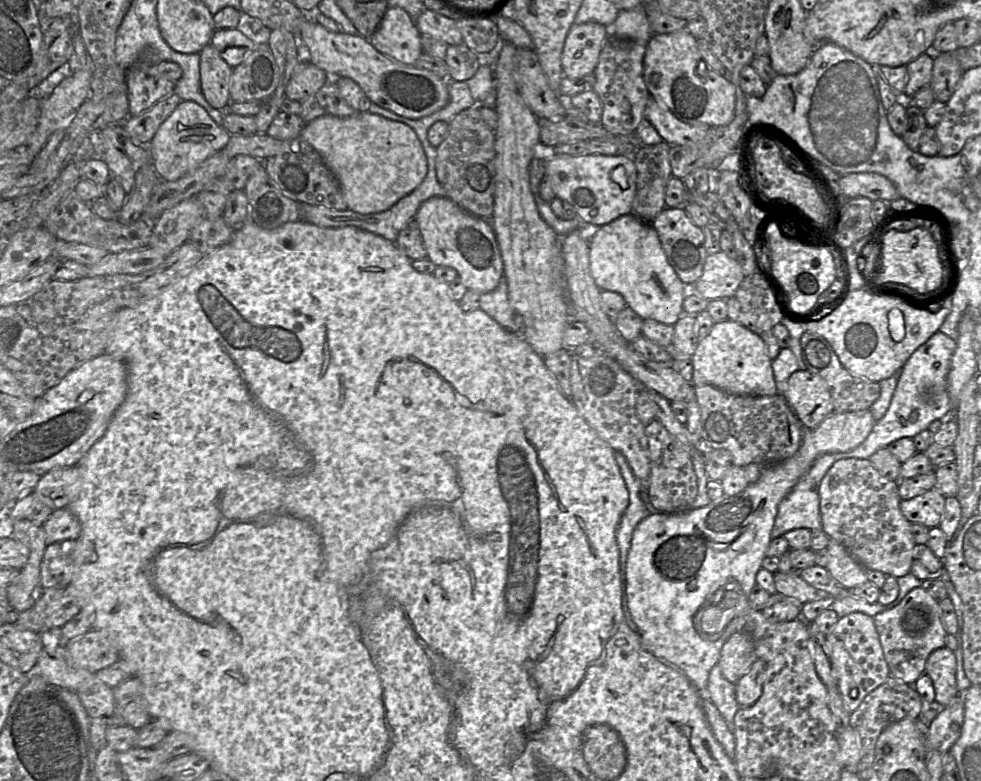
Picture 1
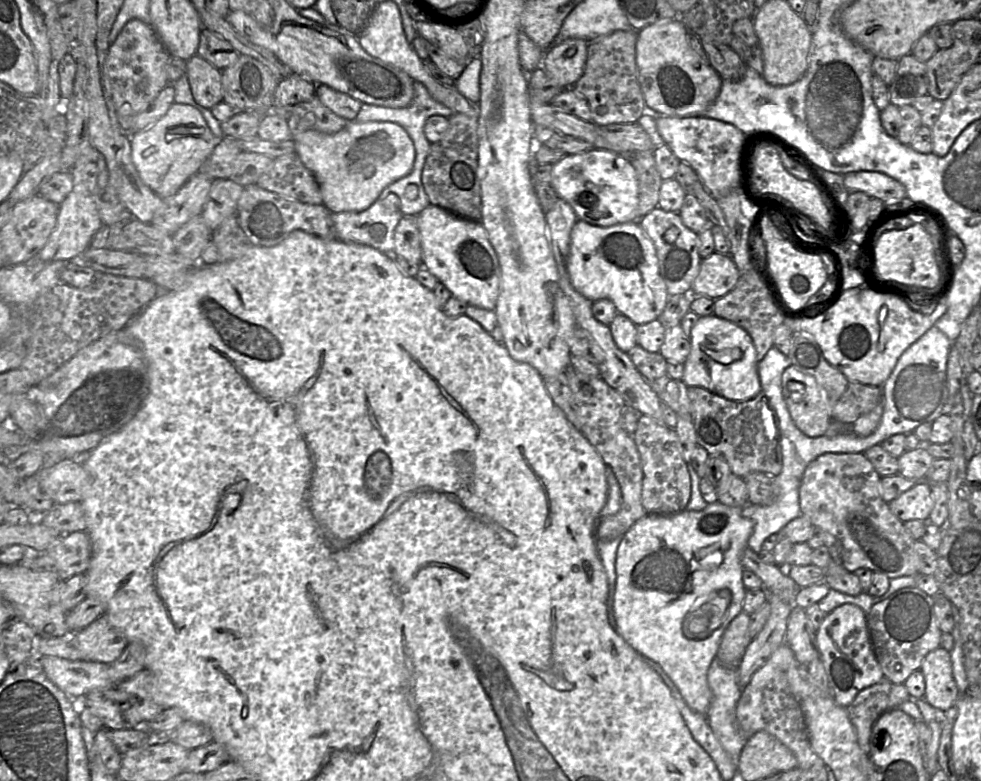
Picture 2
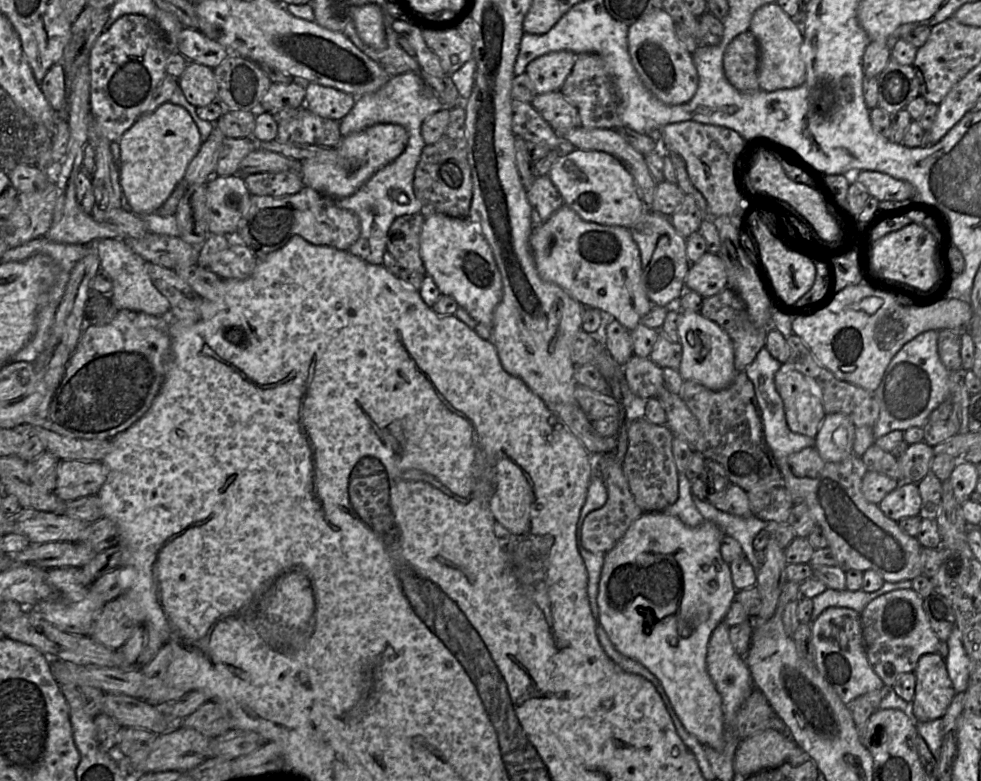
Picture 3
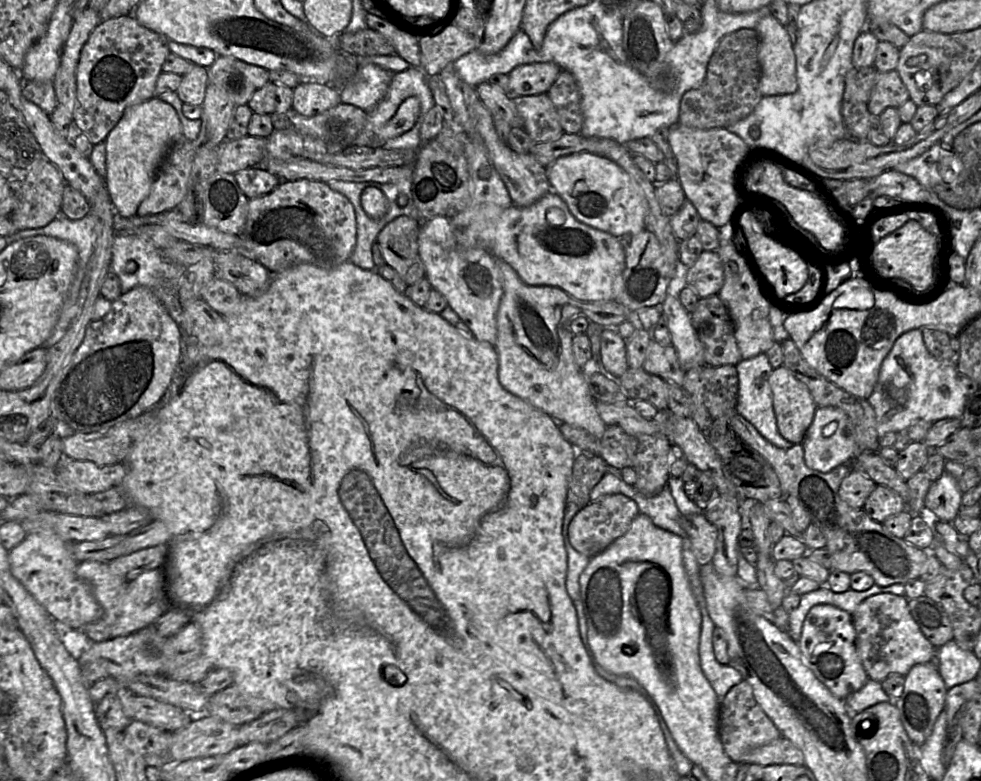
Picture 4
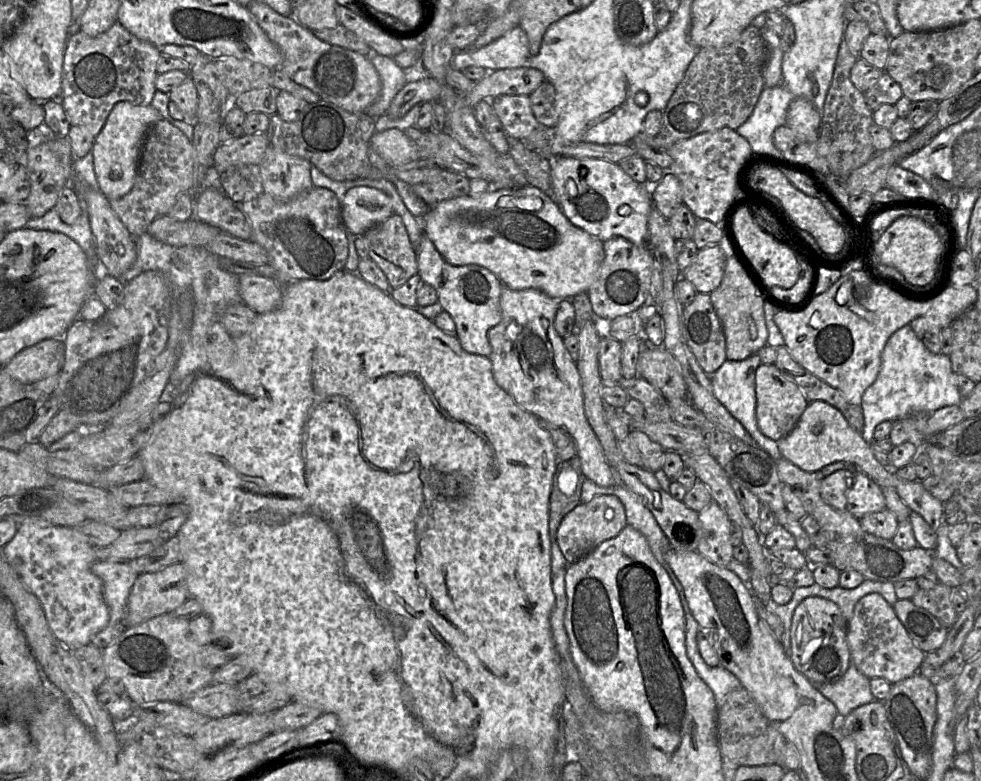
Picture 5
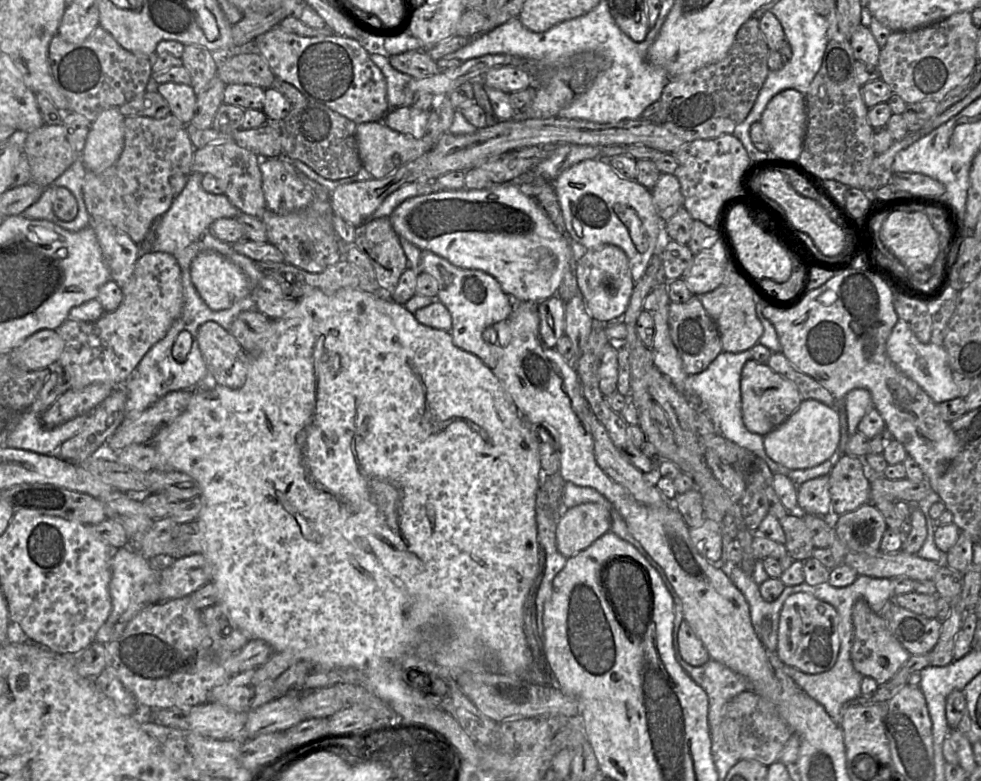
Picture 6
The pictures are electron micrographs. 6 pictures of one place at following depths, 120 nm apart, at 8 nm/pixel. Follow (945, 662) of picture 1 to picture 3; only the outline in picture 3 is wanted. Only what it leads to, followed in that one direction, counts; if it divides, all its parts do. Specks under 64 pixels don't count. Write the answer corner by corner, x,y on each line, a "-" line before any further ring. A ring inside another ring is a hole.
937,652
924,654
913,673
916,676
916,686
910,705
916,720
927,722
943,718
956,694
945,659

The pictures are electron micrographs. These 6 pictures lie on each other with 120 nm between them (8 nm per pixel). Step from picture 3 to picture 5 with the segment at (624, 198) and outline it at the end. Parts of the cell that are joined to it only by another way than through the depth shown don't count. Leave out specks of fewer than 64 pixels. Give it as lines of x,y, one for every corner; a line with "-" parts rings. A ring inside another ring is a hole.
555,157
551,162
551,180
553,199
574,226
602,242
623,237
648,247
648,216
653,207
651,185
637,183
617,163
577,157

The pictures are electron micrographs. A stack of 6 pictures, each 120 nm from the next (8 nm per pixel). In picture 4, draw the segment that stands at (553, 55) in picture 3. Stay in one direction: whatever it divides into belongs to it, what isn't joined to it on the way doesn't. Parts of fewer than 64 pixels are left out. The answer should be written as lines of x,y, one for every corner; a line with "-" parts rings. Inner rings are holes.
553,62
518,65
510,73
509,93
512,96
545,94
555,82
561,67

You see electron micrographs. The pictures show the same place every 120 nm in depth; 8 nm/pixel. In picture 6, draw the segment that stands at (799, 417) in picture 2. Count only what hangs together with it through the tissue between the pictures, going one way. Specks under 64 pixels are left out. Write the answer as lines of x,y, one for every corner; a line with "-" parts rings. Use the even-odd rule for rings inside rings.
748,360
743,366
740,381
742,417
746,428
761,436
784,423
803,399
793,382
774,372
766,363

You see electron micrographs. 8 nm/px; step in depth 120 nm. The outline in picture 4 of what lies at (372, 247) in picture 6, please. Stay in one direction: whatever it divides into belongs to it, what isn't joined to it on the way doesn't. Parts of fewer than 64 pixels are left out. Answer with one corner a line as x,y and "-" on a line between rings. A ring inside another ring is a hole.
398,216
389,222
376,238
385,263
393,268
408,286
425,277
425,267
418,252
420,227
420,220

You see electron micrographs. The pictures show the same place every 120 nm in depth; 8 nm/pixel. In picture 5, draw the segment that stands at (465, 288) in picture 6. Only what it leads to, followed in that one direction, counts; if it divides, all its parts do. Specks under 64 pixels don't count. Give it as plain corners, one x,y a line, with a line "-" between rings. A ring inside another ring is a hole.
422,235
417,249
418,274
422,281
431,285
438,294
438,303
450,314
456,325
456,337
461,347
470,354
489,357
492,347
488,332
502,319
501,293
503,283
489,269
469,264
455,266
449,264
436,249
434,243

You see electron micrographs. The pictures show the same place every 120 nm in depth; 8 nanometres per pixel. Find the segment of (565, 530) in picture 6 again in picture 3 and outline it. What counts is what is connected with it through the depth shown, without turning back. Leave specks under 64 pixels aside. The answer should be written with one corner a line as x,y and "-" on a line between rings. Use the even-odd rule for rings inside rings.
614,452
591,456
596,456
595,466
606,485
607,501
601,508
586,515
580,527
579,542
583,548
590,552
603,553
609,552
624,536
631,524
644,512
636,504
622,466
615,460

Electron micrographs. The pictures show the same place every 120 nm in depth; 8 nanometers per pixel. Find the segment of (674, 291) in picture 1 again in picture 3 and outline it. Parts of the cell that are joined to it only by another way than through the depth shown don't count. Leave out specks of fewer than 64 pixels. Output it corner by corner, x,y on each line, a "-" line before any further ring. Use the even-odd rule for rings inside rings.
569,206
560,207
547,221
535,224
530,236
535,264
542,280
552,282
587,308
597,308
632,332
653,306
643,284
640,251
629,228
583,220

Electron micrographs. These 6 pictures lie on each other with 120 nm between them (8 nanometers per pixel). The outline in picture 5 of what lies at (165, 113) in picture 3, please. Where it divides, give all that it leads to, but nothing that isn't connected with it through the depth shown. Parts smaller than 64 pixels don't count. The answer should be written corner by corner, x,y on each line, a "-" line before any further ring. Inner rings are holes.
119,101
114,105
102,130
94,138
92,147
93,164
98,182
98,189
100,189
109,200
119,199
132,189
145,135
149,127
159,119
163,118
161,118
158,110
152,105
139,106
128,101

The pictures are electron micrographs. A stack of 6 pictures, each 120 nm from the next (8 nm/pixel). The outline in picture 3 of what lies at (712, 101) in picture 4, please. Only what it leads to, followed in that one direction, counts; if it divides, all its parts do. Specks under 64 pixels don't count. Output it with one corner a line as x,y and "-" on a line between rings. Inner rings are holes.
751,31
740,33
728,44
723,55
723,70
738,91
753,93
760,90
760,49

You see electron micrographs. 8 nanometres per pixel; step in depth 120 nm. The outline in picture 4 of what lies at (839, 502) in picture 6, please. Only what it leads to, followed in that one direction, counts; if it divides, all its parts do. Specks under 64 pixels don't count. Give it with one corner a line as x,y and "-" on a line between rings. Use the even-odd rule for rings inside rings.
877,485
867,498
863,510
872,519
882,523
890,516
908,510
908,506
896,491
884,485

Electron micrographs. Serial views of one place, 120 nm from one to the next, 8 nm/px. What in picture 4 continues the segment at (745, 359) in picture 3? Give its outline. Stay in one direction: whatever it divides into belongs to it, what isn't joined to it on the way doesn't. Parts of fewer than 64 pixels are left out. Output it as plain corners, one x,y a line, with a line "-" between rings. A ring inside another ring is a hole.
717,295
699,298
696,308
690,313
691,324
704,346
704,362
711,367
737,365
743,360
734,335
734,325
727,308

